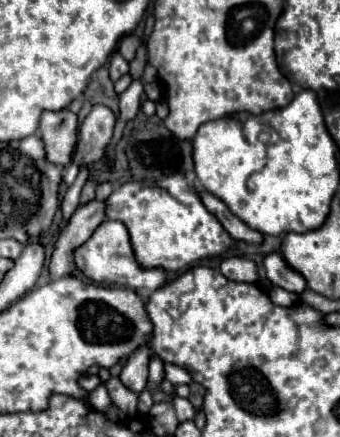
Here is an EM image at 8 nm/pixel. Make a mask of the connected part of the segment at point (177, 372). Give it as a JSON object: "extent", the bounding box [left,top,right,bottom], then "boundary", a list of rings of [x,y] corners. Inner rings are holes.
{"extent":[165,364,191,388],"boundary":[[[165,364],[165,378],[177,388],[179,384],[189,384],[191,382],[191,376],[185,368],[181,366],[173,366],[173,364]]]}

